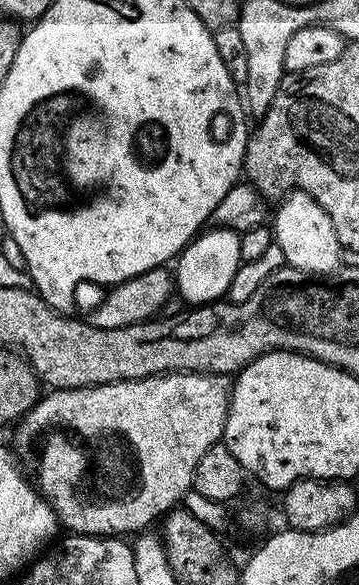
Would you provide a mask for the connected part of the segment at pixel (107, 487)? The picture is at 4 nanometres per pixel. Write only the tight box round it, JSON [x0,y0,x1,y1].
[17,372,231,537]

